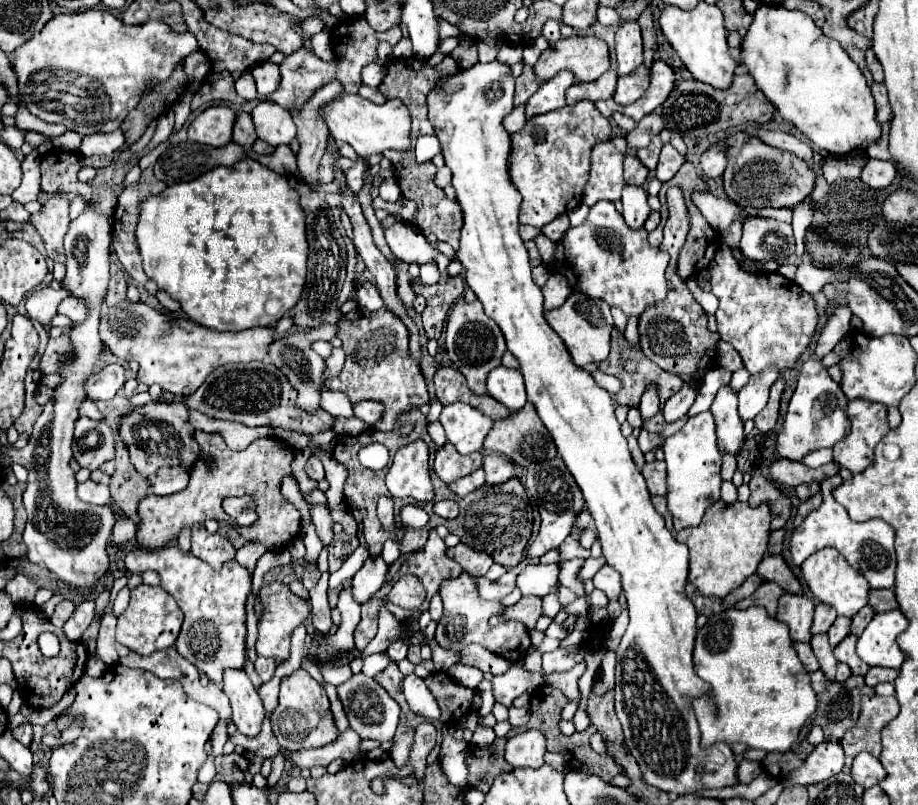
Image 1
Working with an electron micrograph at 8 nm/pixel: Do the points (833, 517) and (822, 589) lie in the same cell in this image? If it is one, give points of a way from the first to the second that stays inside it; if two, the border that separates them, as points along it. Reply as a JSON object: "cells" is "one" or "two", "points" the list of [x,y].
{"cells":"two","points":[[800,566],[817,551],[832,547],[837,549],[841,555],[844,555],[847,561],[863,574],[872,590]]}

